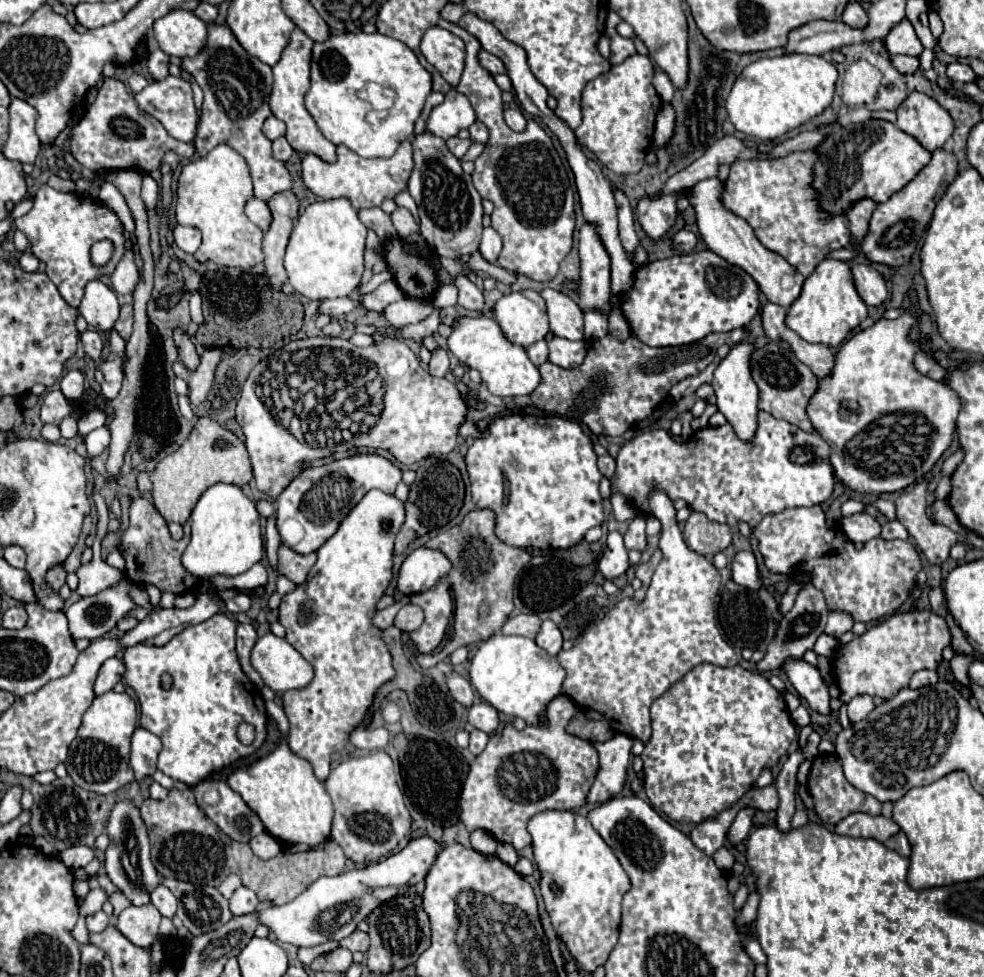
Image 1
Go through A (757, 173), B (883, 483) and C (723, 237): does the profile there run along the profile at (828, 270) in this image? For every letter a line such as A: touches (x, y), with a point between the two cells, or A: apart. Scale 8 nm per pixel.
A: touches (815, 267)
B: touches (842, 342)
C: touches (797, 295)

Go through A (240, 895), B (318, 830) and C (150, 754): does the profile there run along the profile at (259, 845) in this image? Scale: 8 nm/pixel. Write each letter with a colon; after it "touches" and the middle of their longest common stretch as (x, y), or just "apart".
A: apart
B: touches (275, 837)
C: apart

